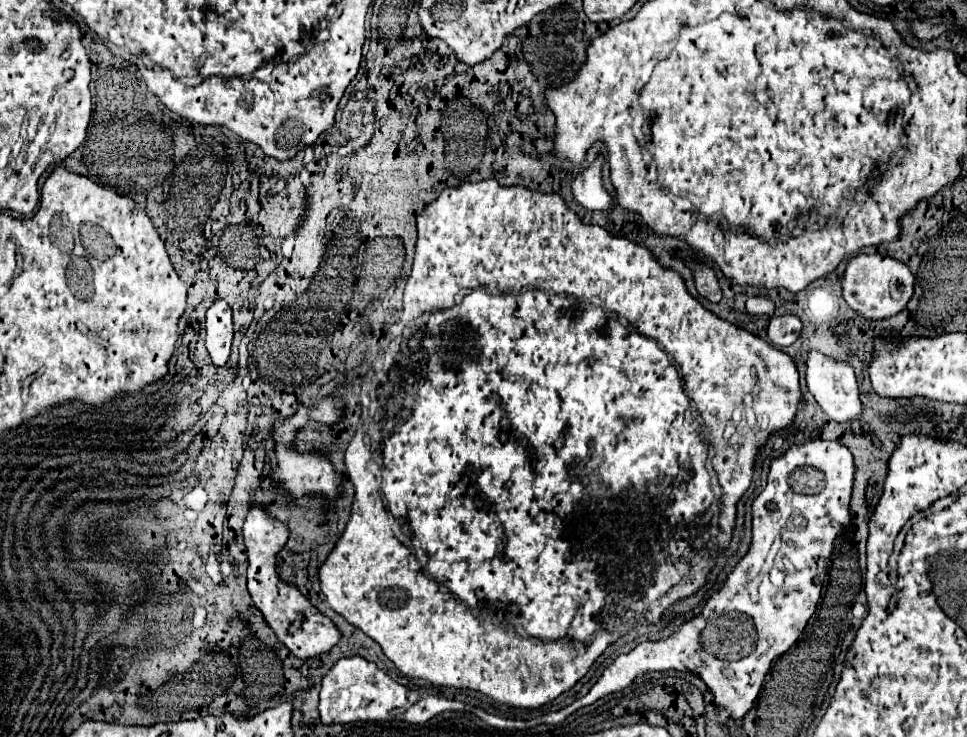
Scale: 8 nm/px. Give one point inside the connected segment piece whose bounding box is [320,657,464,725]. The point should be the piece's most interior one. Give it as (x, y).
(355, 690)

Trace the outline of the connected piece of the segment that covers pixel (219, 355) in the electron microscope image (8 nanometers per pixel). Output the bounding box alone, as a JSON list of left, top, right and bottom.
[206,299,234,365]

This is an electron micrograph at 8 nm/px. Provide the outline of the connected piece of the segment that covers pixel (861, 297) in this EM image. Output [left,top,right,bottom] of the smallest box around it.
[842,253,914,321]

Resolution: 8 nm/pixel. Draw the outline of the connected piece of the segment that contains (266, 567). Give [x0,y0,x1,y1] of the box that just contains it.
[244,507,342,659]

